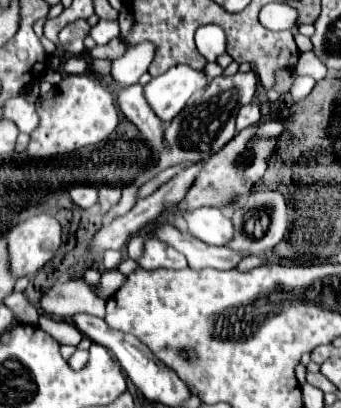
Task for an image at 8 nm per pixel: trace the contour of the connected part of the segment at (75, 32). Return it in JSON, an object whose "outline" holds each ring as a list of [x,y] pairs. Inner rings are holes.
{"outline":[[[77,19],[69,25],[65,25],[65,29],[59,31],[59,41],[65,47],[65,51],[73,57],[85,57],[87,49],[83,45],[83,39],[89,35],[91,27],[85,19]]]}

